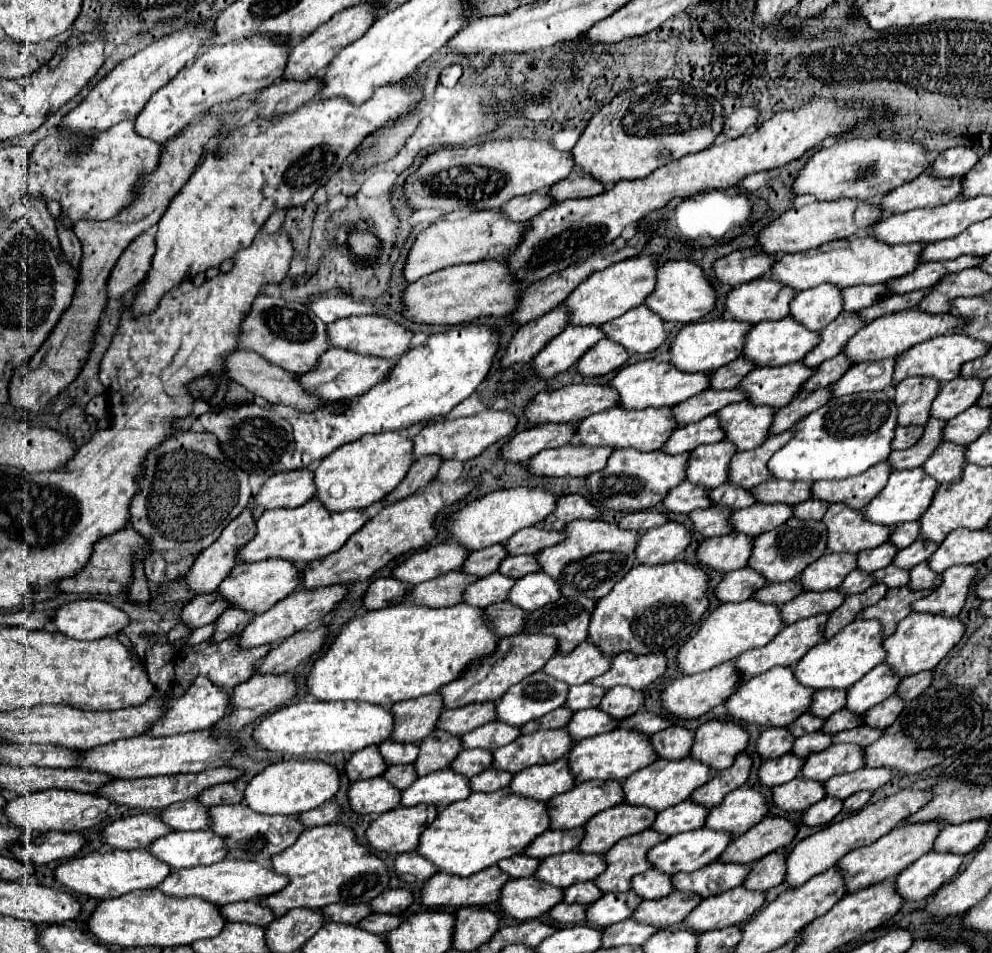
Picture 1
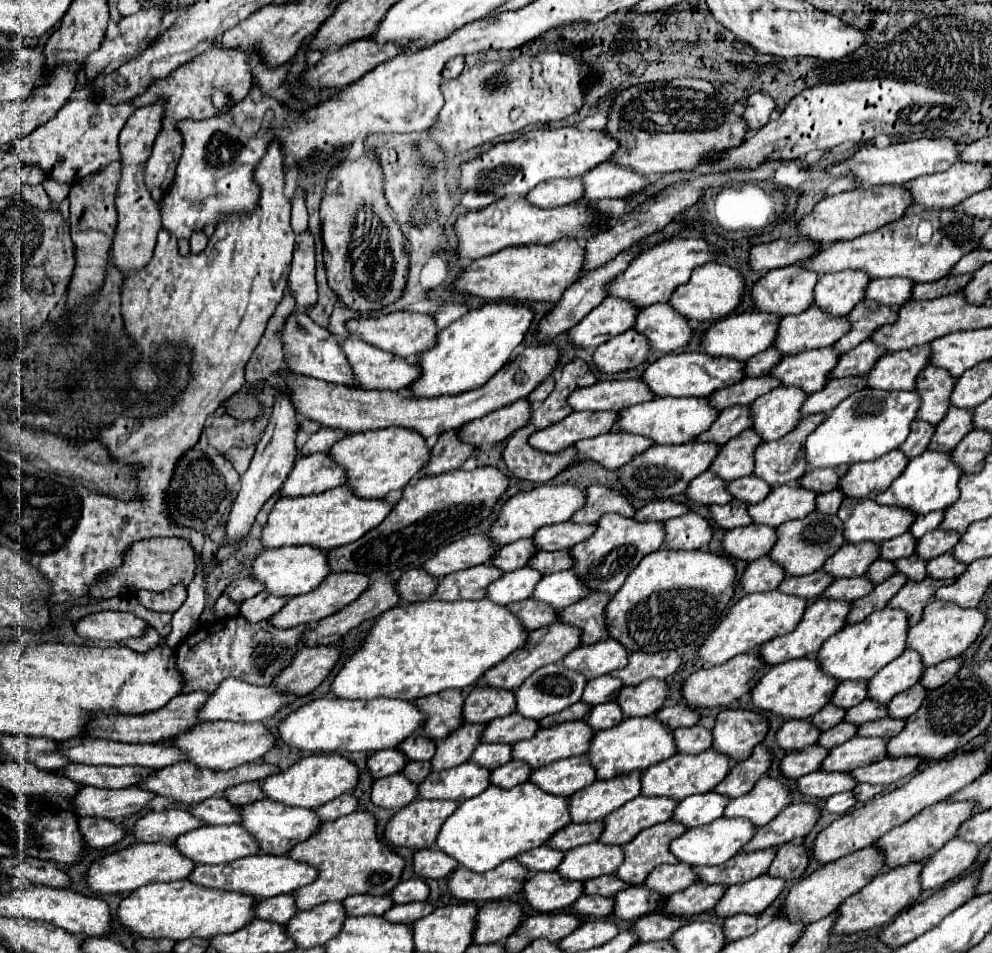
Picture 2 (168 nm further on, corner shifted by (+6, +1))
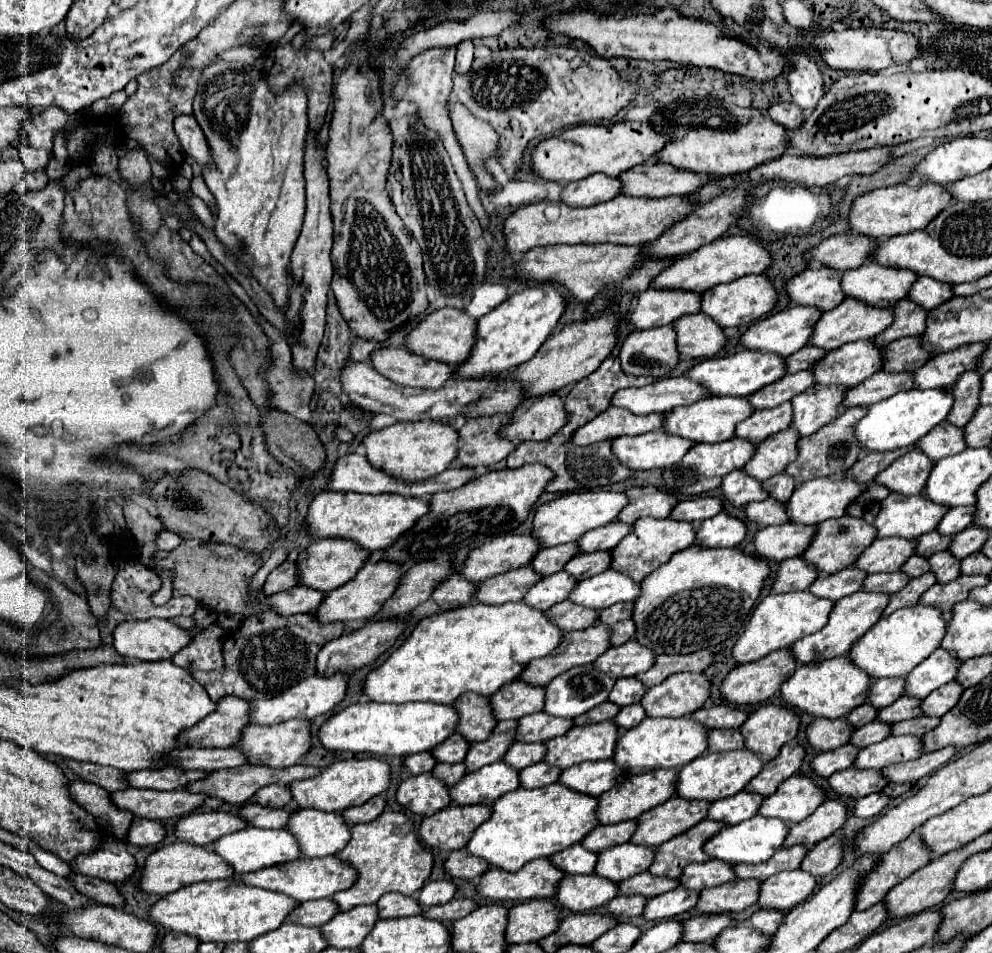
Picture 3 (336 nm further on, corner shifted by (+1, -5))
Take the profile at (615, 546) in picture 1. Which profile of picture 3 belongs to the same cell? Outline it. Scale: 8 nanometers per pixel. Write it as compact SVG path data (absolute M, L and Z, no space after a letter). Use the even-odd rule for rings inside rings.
M639 518L631 524L629 536L625 536L615 548L611 548L611 570L623 572L631 576L631 580L641 582L649 572L659 568L663 562L669 560L671 554L689 548L695 542L695 530L689 522L677 522L677 520L657 520L657 518Z

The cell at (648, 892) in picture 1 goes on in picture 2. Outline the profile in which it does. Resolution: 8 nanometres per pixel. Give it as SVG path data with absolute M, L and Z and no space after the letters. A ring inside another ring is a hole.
M678 862L678 864L662 864L658 866L650 878L646 878L646 886L650 890L658 890L660 894L674 894L680 890L686 890L688 886L692 886L698 880L698 874L694 872L694 868L690 864Z

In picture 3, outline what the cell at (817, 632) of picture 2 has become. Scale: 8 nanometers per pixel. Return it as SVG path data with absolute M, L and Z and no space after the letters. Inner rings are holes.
M863 590L837 600L835 608L831 610L831 616L829 616L827 624L819 632L815 632L815 636L805 636L803 640L799 640L799 644L793 644L789 648L795 662L797 664L809 664L809 662L843 656L851 648L851 644L857 638L861 638L879 620L879 616L881 616L883 608L887 606L887 602L889 602L889 594L863 592Z

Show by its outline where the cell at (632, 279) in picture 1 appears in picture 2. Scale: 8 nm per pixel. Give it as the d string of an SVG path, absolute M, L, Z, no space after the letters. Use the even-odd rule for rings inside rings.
M704 238L666 240L662 244L656 244L654 248L642 250L642 254L638 258L634 258L634 262L630 262L626 272L622 276L618 276L608 286L608 292L610 292L610 296L626 298L626 300L632 300L640 306L668 302L672 292L690 280L694 268L704 266L708 262L714 262L718 258L718 254L720 254L720 250L714 244L706 242Z

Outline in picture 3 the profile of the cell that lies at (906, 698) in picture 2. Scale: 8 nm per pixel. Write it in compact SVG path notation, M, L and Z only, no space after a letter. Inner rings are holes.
M949 682L949 684L937 688L927 698L921 700L921 714L923 716L943 716L957 704L961 692L963 692L963 688L955 682Z

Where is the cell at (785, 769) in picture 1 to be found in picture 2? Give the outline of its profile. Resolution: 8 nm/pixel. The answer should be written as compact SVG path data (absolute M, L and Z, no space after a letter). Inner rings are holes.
M820 744L808 746L808 750L794 750L782 760L780 770L782 770L782 774L792 774L788 778L796 780L796 778L800 778L804 774L818 772L828 754L830 754L830 750L820 746Z

